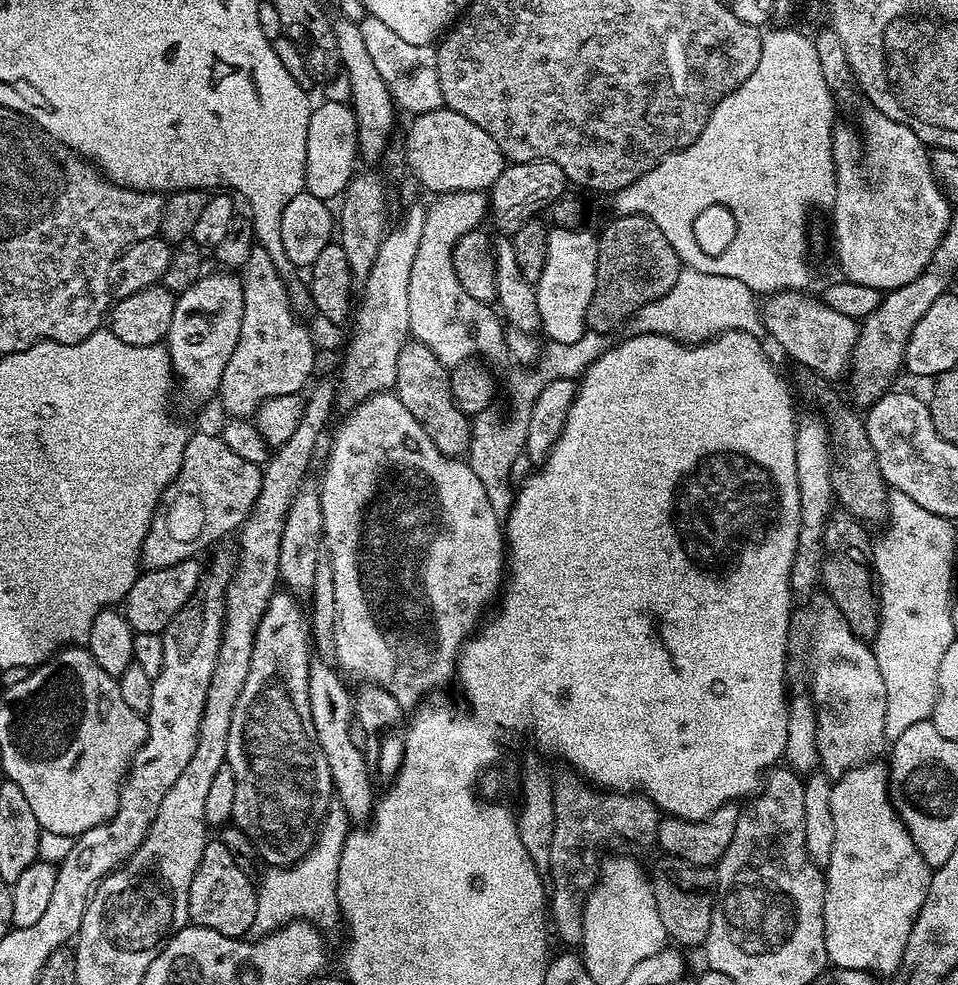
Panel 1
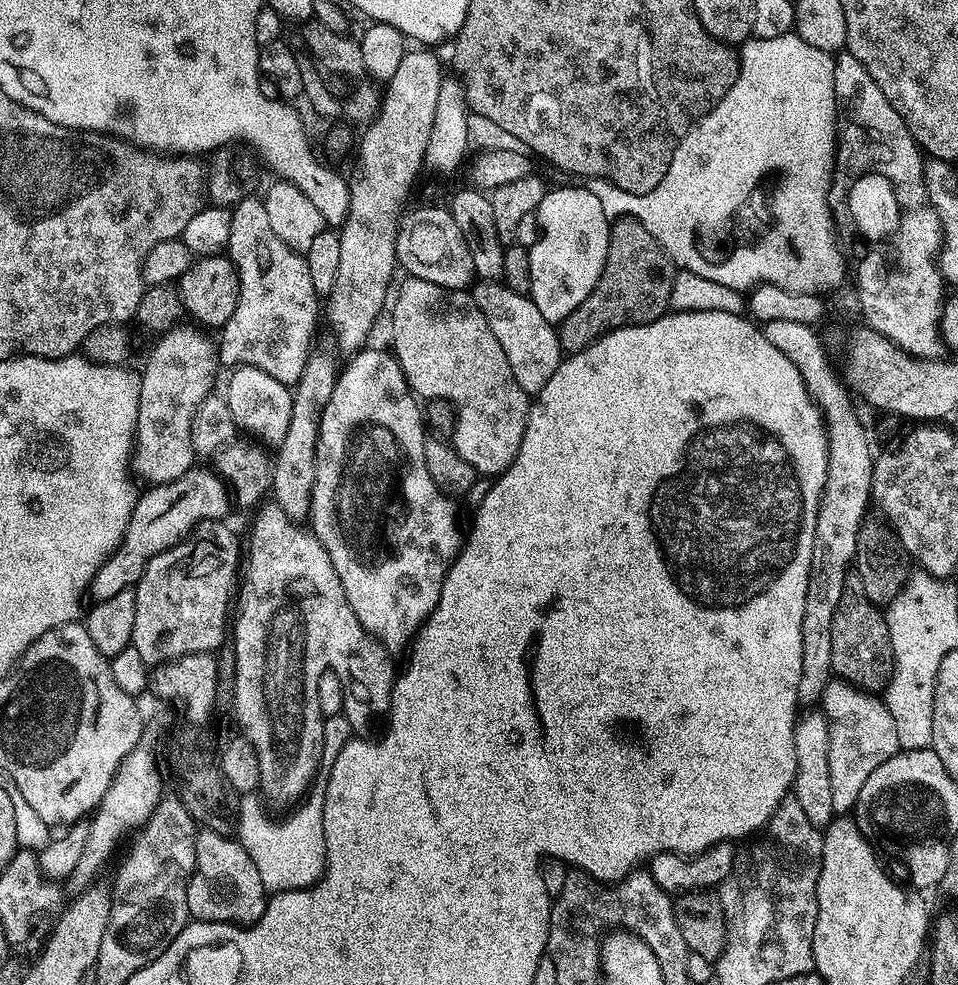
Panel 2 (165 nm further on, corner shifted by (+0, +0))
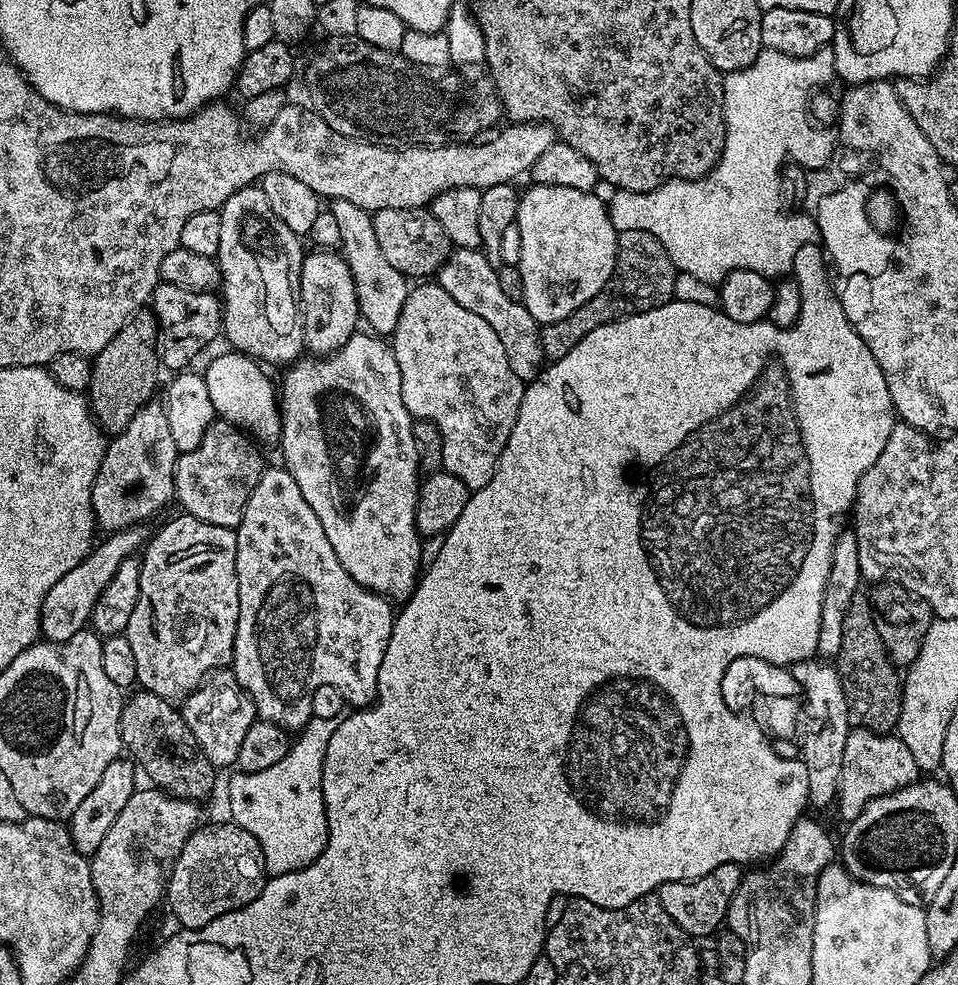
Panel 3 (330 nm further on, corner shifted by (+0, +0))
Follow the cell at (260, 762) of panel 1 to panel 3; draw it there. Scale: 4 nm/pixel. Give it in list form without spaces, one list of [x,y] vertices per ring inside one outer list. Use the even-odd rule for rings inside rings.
[[[265,467],[258,486],[254,486],[254,494],[250,494],[250,502],[246,502],[246,510],[242,510],[242,522],[234,529],[236,534],[236,573],[238,574],[238,626],[234,638],[234,650],[230,671],[236,677],[240,687],[247,692],[254,702],[256,715],[268,723],[277,724],[285,730],[303,729],[312,719],[311,700],[320,686],[334,686],[349,709],[367,708],[376,699],[378,686],[378,670],[382,667],[382,654],[386,654],[386,646],[390,642],[394,608],[389,601],[376,592],[363,588],[338,562],[338,554],[334,554],[334,546],[330,546],[330,538],[326,538],[326,530],[322,530],[322,522],[318,522],[318,514],[310,510],[310,502],[302,498],[302,490],[298,490],[298,482],[288,473],[287,467]]]

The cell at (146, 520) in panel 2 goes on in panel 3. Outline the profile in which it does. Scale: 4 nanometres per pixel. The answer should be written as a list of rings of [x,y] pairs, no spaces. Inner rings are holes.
[[[133,526],[105,535],[105,540],[101,544],[99,541],[88,553],[88,557],[78,562],[78,566],[74,566],[74,570],[66,570],[66,574],[62,574],[58,582],[54,582],[40,611],[40,635],[45,641],[60,642],[70,638],[91,621],[94,602],[98,602],[110,578],[114,578],[118,566],[122,566],[128,556],[136,556],[145,547],[146,532],[144,536],[142,529],[143,527]]]

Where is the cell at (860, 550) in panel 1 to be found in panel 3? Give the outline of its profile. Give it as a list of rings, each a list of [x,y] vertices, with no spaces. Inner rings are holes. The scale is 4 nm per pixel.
[[[858,594],[842,618],[842,650],[835,657],[834,667],[840,675],[849,717],[859,727],[888,734],[895,729],[900,717],[902,676],[897,665],[888,657],[888,647],[882,642],[880,629],[871,599],[867,595]]]

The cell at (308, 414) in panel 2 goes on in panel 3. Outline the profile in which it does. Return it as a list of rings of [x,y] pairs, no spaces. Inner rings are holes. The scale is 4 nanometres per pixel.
[[[312,250],[305,255],[304,261],[302,262],[302,270],[300,271],[300,295],[298,297],[300,301],[300,315],[304,317],[304,346],[305,349],[313,357],[316,358],[327,358],[334,352],[340,351],[341,348],[346,346],[346,342],[350,342],[352,336],[357,335],[358,328],[356,328],[356,323],[359,325],[361,323],[362,317],[360,314],[360,303],[356,297],[356,287],[354,286],[354,278],[350,272],[350,266],[346,266],[343,255],[336,250]]]

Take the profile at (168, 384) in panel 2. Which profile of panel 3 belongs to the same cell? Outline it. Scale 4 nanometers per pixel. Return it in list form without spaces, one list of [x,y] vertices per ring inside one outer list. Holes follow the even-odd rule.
[[[163,403],[141,405],[129,425],[107,441],[102,466],[92,487],[92,512],[97,525],[105,533],[118,532],[150,519],[167,500],[171,501],[176,490],[177,455]]]

